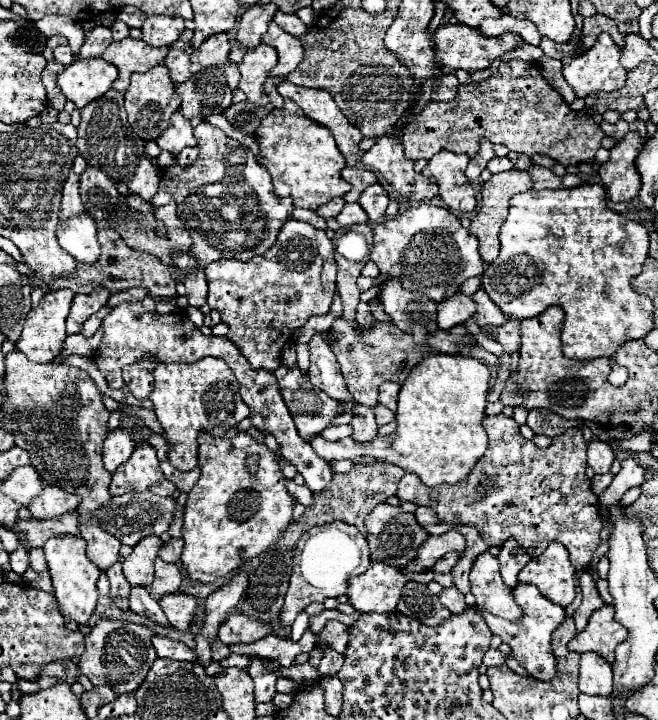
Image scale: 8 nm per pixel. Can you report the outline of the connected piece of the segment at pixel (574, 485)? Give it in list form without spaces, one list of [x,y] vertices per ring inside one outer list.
[[[504,414],[486,416],[484,428],[490,438],[488,450],[464,480],[428,488],[414,474],[404,474],[396,496],[402,502],[432,508],[444,522],[458,520],[478,528],[488,546],[500,548],[502,542],[514,538],[536,558],[550,542],[560,542],[568,550],[574,568],[588,568],[600,544],[602,522],[598,498],[586,476],[586,440],[582,430],[570,428],[558,434],[550,448],[542,450],[532,440],[524,440],[516,420]]]

